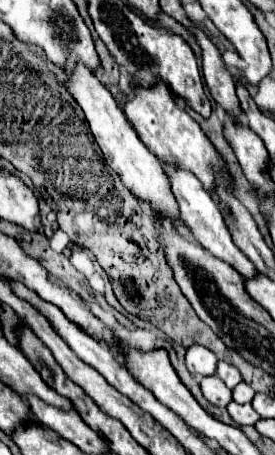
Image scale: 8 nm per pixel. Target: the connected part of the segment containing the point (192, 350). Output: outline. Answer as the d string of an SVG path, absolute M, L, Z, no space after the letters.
M193 344L193 346L187 348L185 364L187 364L189 372L197 372L201 376L209 376L209 374L215 374L217 358L209 348L205 348L201 344Z

